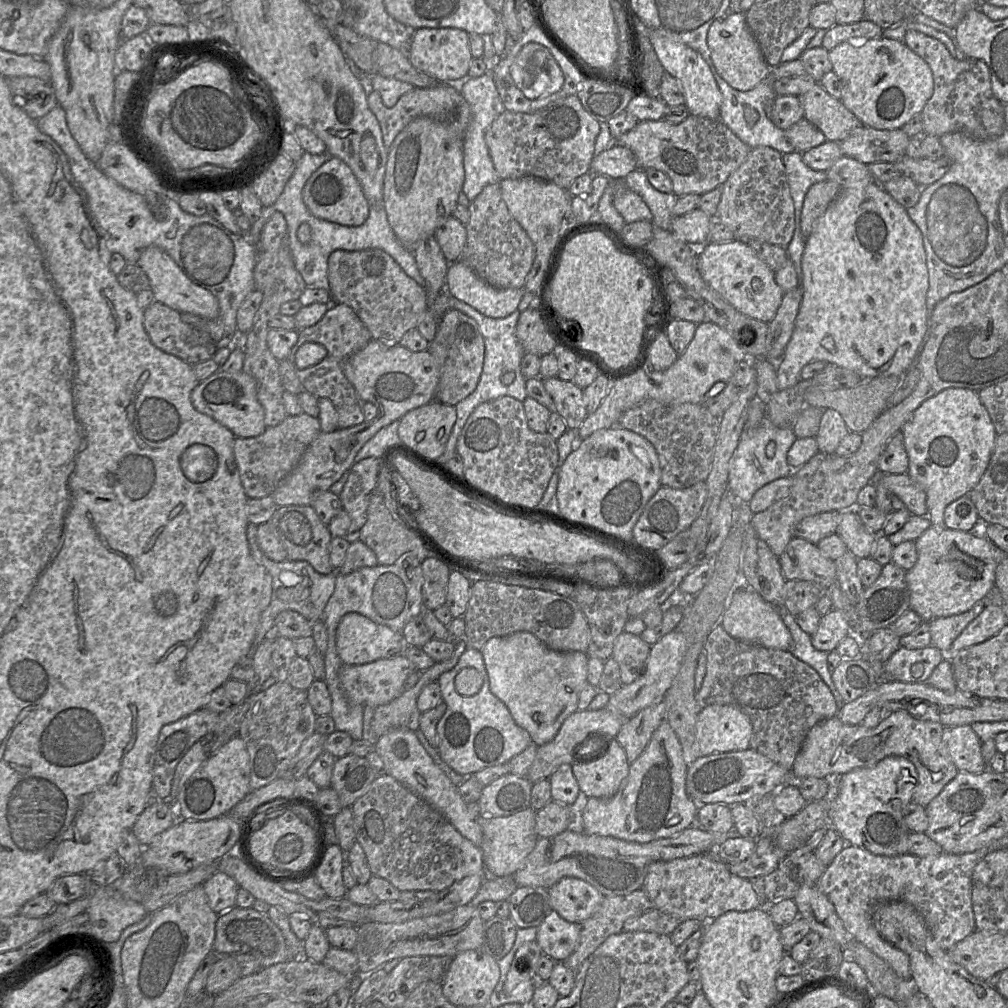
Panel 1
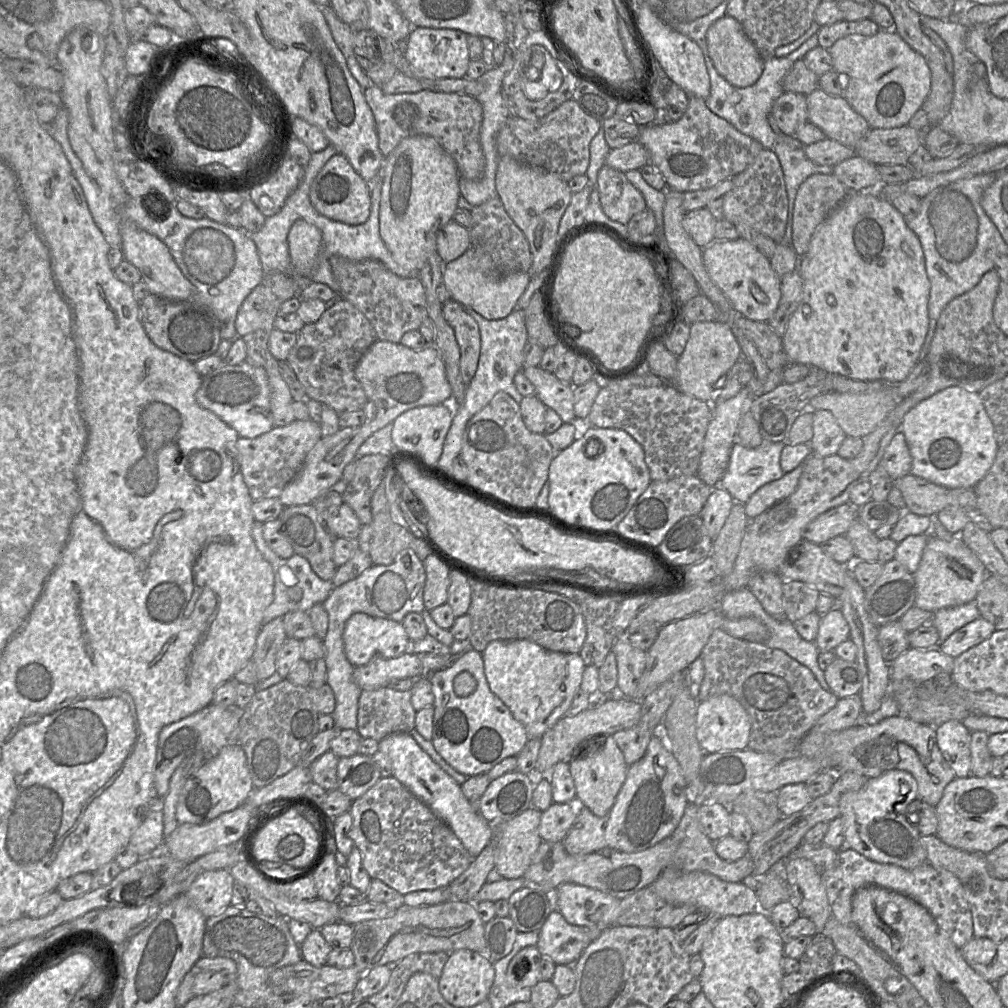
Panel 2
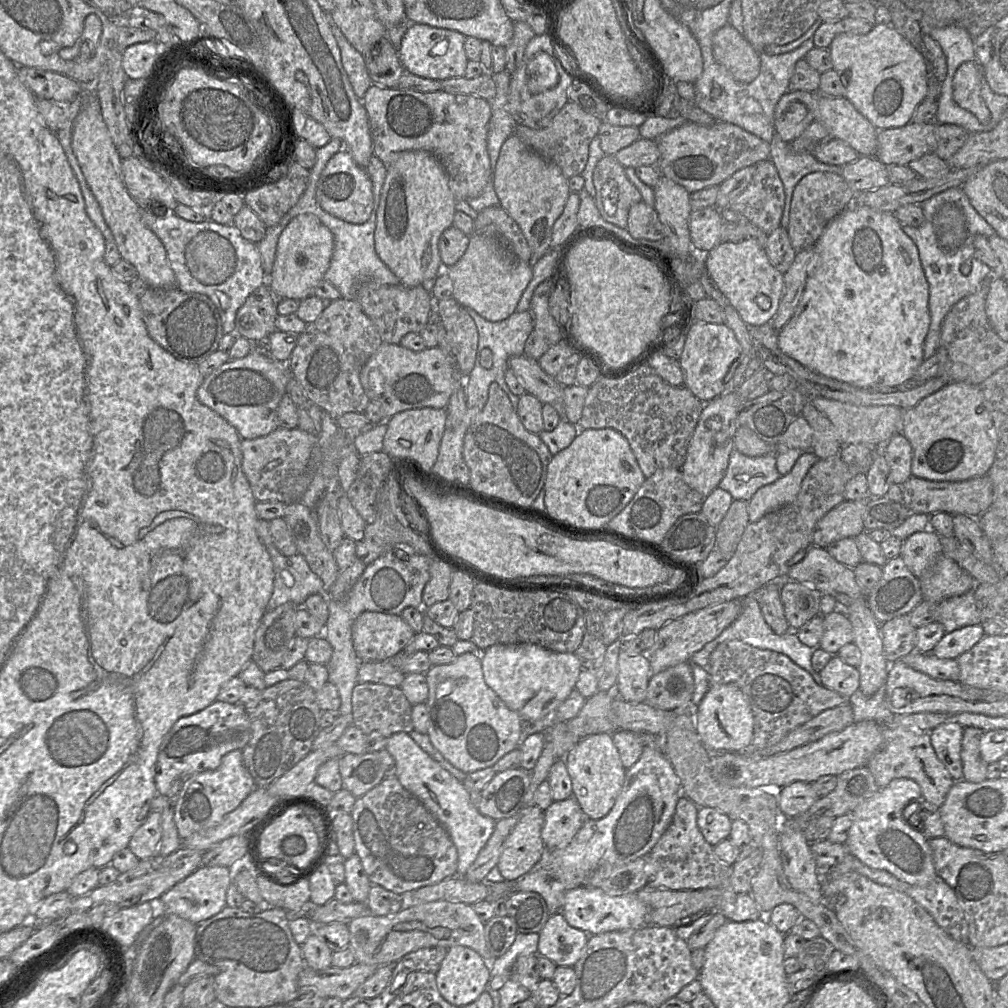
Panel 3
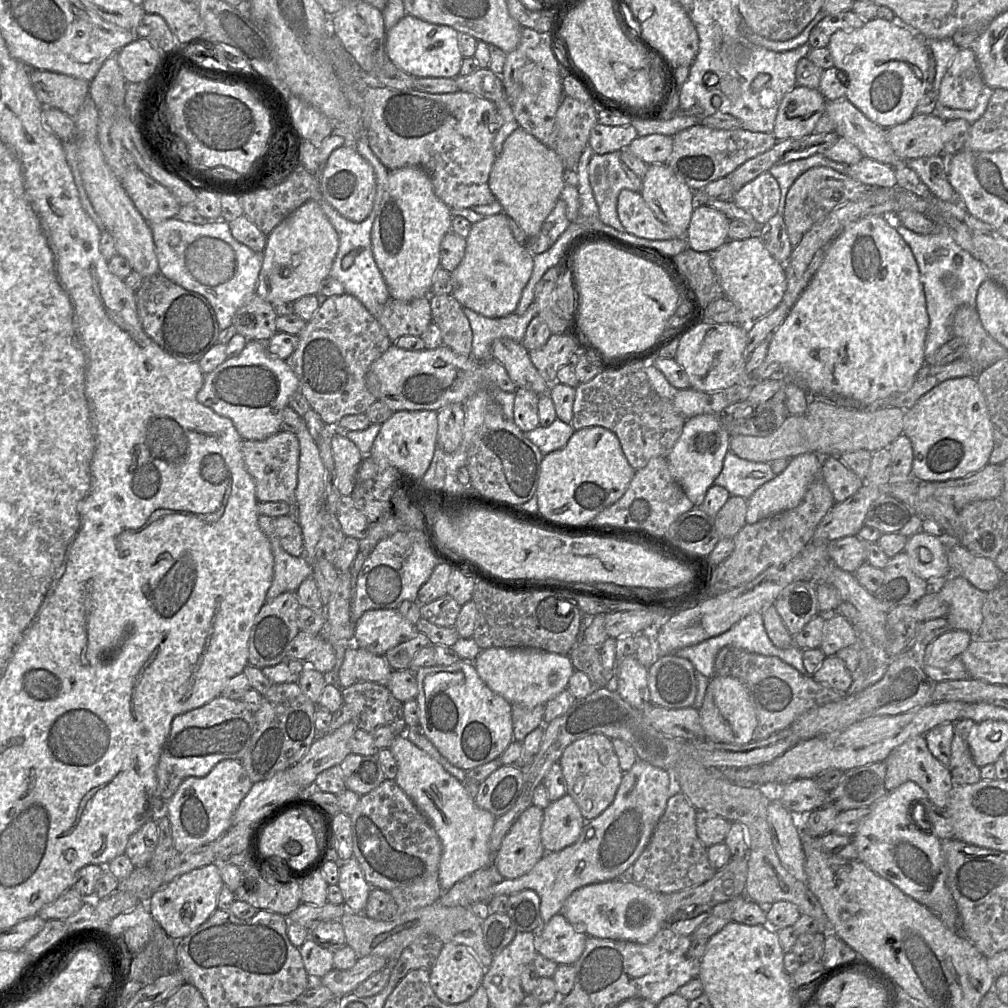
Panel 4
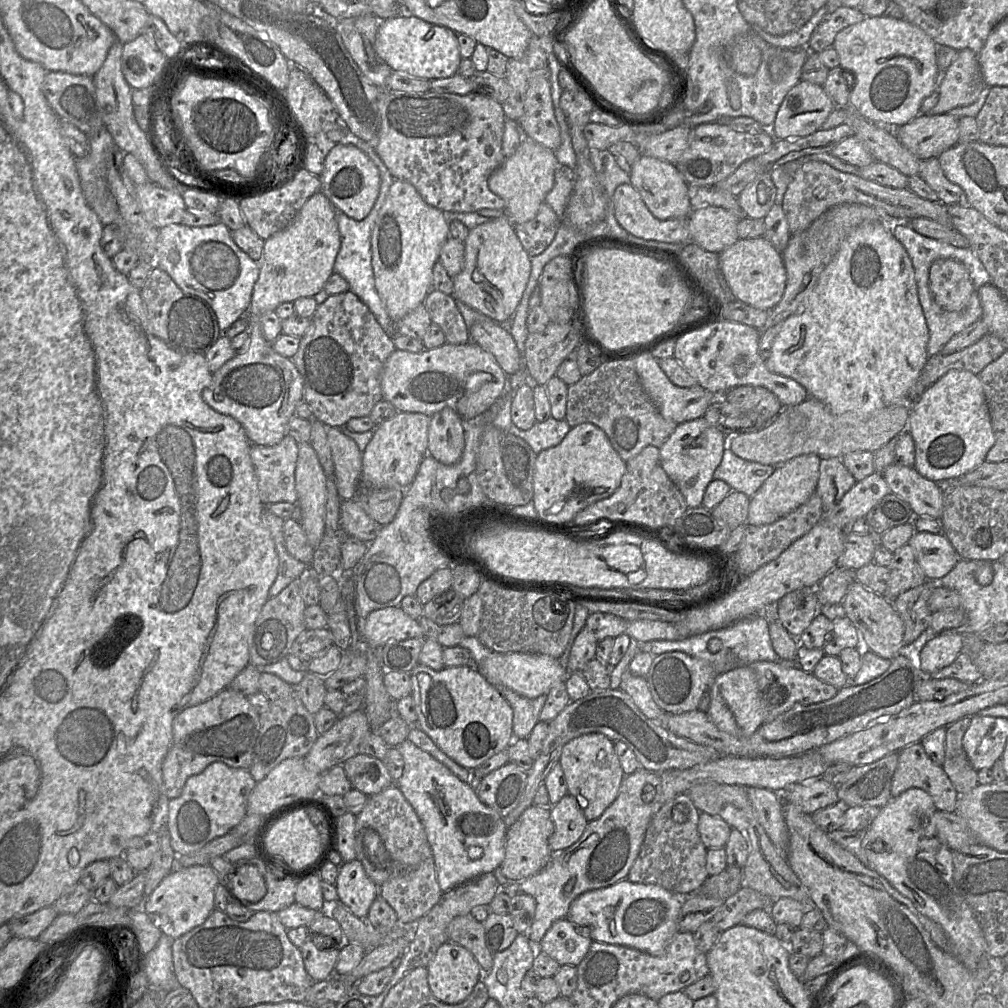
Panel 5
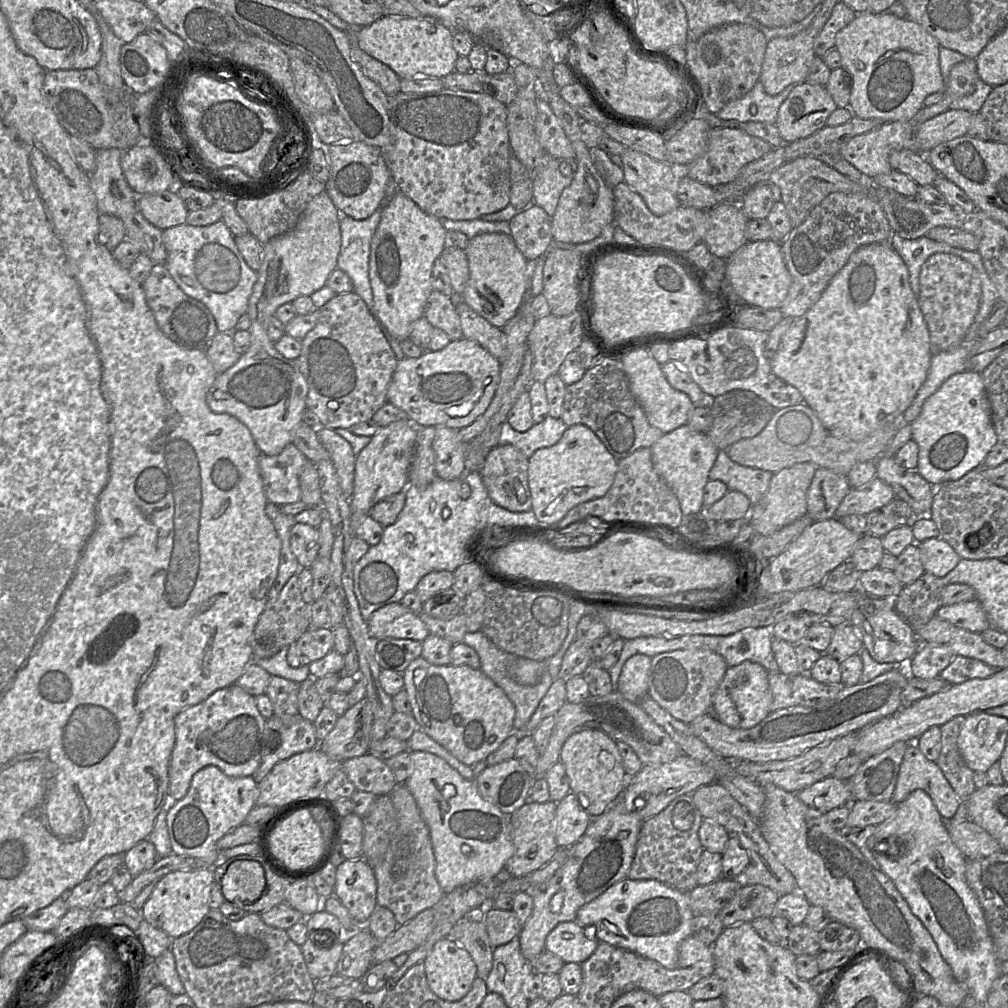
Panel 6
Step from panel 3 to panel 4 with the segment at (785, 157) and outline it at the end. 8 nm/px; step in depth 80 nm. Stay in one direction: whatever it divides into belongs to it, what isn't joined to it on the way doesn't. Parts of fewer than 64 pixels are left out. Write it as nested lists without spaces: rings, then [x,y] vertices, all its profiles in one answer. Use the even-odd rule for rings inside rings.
[[[816,153],[807,158],[793,160],[782,165],[774,165],[768,171],[777,180],[780,187],[778,213],[784,217],[786,195],[794,181],[805,171],[813,167],[829,167],[842,174],[847,174],[849,166],[827,158],[823,153]]]

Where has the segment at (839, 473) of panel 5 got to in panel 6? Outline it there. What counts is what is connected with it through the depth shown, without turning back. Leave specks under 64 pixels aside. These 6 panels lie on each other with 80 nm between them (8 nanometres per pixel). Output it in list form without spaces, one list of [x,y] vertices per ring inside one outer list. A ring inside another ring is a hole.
[[[817,468],[807,492],[807,514],[814,522],[833,518],[850,489],[847,476]]]

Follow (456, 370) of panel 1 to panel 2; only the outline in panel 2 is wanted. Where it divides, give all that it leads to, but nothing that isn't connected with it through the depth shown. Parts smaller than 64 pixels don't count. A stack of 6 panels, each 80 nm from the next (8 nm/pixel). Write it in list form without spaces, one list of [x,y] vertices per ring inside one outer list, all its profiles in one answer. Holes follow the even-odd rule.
[[[453,299],[443,304],[442,312],[454,331],[460,349],[460,371],[467,386],[476,373],[480,357],[481,338],[478,324],[465,308]]]

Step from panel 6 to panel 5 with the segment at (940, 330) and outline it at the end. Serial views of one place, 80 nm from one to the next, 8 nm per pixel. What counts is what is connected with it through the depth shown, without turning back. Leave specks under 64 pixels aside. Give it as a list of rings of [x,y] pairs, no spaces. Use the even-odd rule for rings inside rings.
[[[952,258],[934,261],[929,271],[929,287],[936,303],[944,310],[964,310],[974,292],[966,266]]]

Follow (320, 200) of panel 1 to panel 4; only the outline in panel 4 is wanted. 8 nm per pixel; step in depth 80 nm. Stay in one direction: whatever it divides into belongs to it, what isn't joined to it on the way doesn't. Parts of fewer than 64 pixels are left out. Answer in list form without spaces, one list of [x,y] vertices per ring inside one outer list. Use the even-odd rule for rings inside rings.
[[[344,145],[329,156],[320,176],[320,192],[323,199],[344,218],[360,223],[372,211],[376,194],[376,178],[371,164],[364,159],[354,145]]]

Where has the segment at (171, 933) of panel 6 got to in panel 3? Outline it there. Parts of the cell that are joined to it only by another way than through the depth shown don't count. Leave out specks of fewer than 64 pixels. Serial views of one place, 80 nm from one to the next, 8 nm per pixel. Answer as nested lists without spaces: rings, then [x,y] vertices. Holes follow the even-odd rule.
[[[200,866],[160,897],[160,909],[164,914],[174,914],[198,924],[218,914],[226,907],[226,894],[230,884],[231,878],[228,867]]]

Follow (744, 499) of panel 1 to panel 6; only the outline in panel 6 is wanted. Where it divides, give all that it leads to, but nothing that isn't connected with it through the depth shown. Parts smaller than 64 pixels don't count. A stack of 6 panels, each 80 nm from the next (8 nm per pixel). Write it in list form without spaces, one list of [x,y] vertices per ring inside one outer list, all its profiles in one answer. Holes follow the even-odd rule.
[[[719,451],[709,472],[709,480],[719,480],[729,490],[745,494],[752,506],[757,504],[768,491],[773,473],[757,468],[741,466],[733,462],[726,451]]]

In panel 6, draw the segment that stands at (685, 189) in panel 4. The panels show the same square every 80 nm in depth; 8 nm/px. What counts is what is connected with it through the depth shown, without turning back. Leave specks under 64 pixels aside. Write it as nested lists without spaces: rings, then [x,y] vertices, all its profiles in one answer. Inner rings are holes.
[[[626,148],[621,154],[624,182],[644,200],[649,210],[662,216],[680,205],[677,190],[680,173],[670,164]]]

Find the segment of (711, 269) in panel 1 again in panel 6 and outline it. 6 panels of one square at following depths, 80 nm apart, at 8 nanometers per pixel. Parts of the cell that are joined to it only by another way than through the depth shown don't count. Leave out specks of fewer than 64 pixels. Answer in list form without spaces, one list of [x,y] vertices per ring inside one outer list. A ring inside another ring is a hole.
[[[774,240],[748,241],[726,259],[726,285],[745,305],[780,309],[791,285],[780,243]]]

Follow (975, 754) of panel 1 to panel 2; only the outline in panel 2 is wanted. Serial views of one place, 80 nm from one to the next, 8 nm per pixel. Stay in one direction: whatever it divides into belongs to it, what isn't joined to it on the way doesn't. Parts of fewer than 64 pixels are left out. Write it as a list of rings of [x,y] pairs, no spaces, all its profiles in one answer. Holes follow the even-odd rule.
[[[950,720],[935,727],[937,744],[957,778],[971,774],[971,732],[961,721]]]

